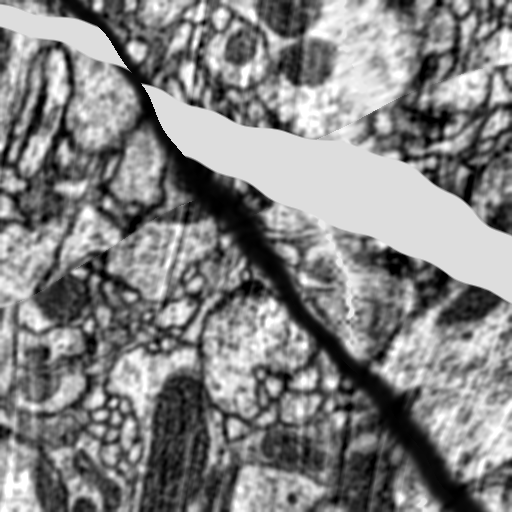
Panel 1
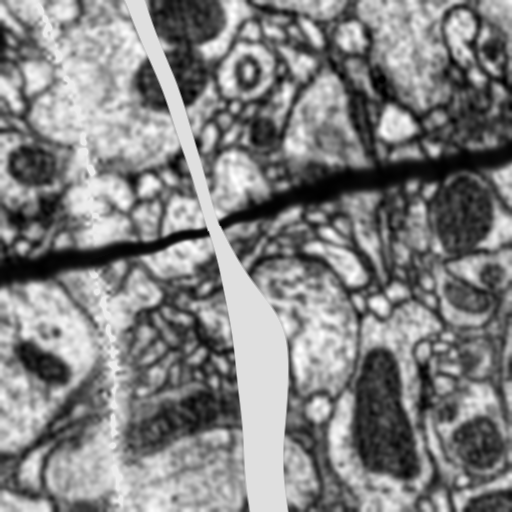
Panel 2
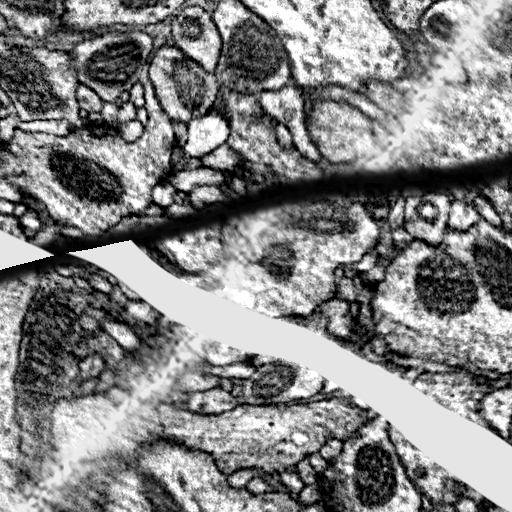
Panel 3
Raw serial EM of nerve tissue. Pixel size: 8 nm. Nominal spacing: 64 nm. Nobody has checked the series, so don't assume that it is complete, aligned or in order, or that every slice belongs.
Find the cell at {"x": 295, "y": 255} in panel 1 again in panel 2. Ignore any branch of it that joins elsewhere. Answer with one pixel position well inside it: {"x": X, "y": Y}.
{"x": 146, "y": 217}

